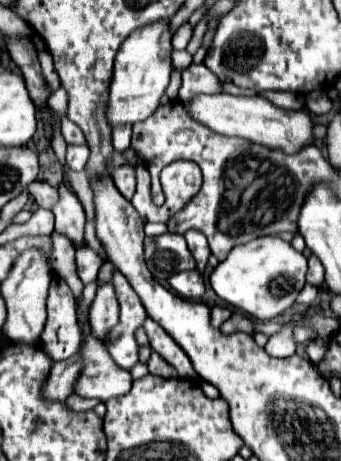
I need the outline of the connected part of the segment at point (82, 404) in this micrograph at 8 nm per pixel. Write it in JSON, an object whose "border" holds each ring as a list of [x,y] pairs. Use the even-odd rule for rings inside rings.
{"border":[[[71,394],[69,398],[67,398],[67,406],[71,408],[71,410],[75,410],[75,412],[83,412],[83,410],[91,410],[91,408],[95,408],[99,402],[97,402],[97,398],[77,398],[77,394]]]}

